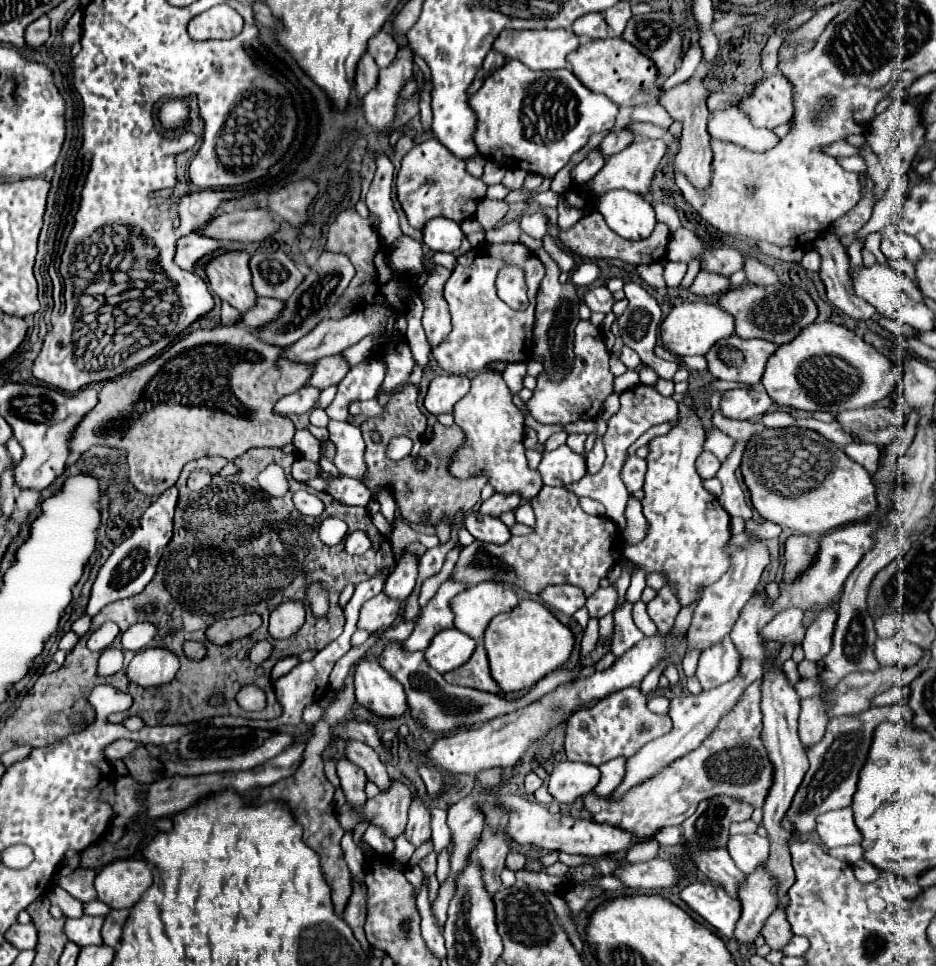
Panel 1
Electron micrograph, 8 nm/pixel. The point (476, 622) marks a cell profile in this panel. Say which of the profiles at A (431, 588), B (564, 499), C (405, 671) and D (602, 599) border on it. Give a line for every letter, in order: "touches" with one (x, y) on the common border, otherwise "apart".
A: apart
B: touches (493, 581)
C: apart
D: apart

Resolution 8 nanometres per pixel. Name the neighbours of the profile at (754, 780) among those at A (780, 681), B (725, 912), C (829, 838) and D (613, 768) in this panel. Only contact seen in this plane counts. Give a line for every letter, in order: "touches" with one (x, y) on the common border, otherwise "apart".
A: touches (763, 744)
B: apart
C: apart
D: touches (599, 795)

